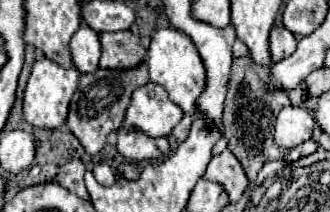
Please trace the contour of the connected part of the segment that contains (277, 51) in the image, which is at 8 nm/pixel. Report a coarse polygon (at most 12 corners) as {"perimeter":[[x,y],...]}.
{"perimeter":[[284,26],[270,30],[270,58],[280,62],[296,50],[296,36]]}

